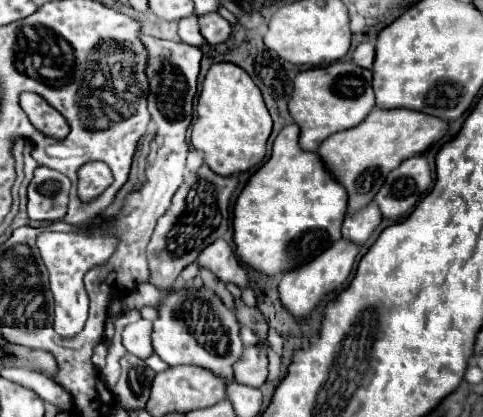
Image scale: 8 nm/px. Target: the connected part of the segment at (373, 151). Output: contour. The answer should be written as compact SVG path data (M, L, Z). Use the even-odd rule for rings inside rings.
M373 110L357 128L333 134L327 140L323 140L317 154L323 160L327 172L331 172L331 176L347 190L349 194L347 214L353 214L373 202L375 194L385 182L385 176L393 168L397 168L401 160L415 154L423 154L429 146L439 142L445 132L447 132L445 120L425 116L423 112Z

